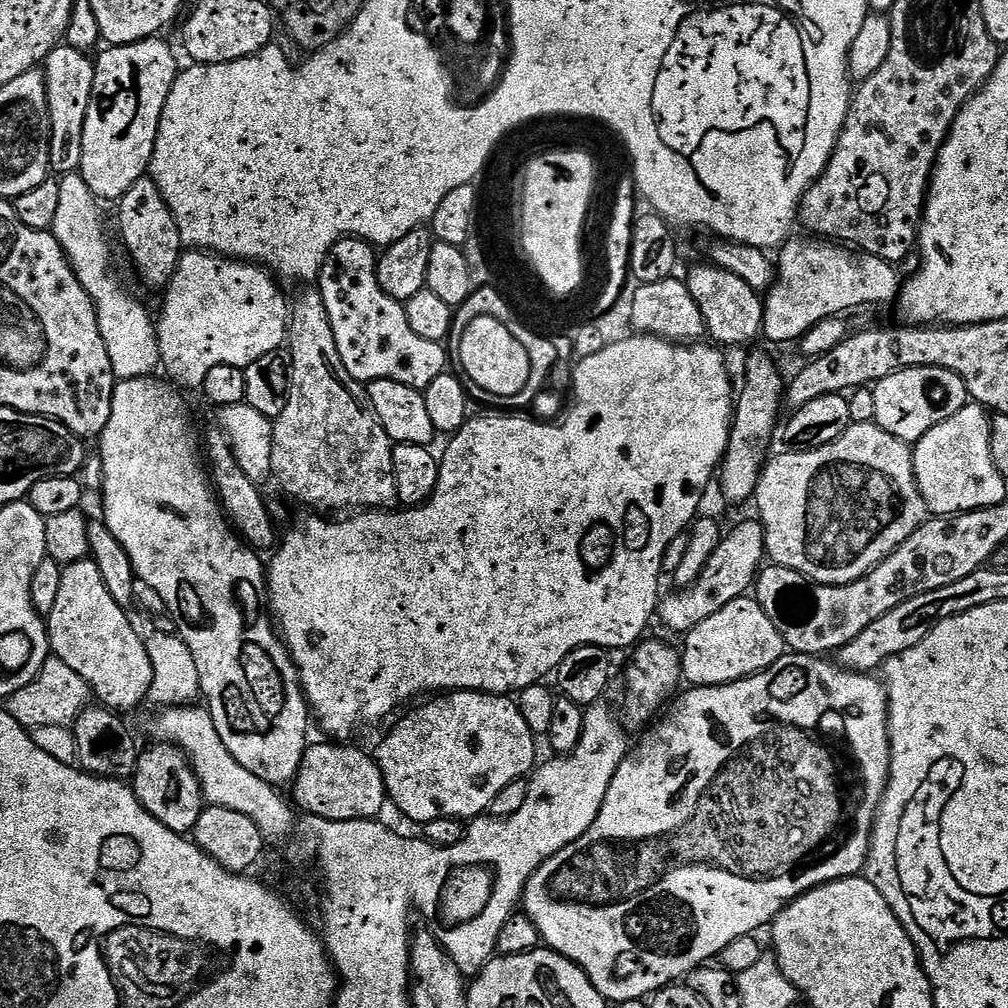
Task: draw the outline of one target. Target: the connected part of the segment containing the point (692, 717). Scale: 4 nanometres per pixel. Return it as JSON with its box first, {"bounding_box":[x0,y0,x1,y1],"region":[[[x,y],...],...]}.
{"bounding_box":[522,654,892,1006],"region":[[[786,654],[778,662],[774,662],[774,666],[770,666],[765,672],[748,676],[744,680],[735,680],[729,684],[715,684],[709,688],[692,686],[687,690],[689,692],[684,697],[681,695],[667,709],[667,712],[669,711],[668,717],[661,724],[653,723],[647,729],[649,732],[641,738],[640,745],[637,748],[635,745],[628,755],[625,756],[610,782],[610,790],[606,790],[606,798],[602,802],[602,810],[598,814],[596,821],[586,830],[586,834],[579,836],[575,842],[569,844],[557,856],[550,857],[528,879],[528,885],[524,888],[524,895],[522,897],[523,911],[534,922],[534,926],[540,932],[541,941],[551,948],[552,951],[557,952],[559,956],[565,956],[567,960],[575,962],[590,978],[593,986],[604,995],[605,1001],[612,1002],[612,1000],[617,1000],[617,1005],[620,1006],[631,1000],[644,1000],[659,992],[661,988],[666,988],[683,981],[693,968],[698,968],[715,961],[736,939],[759,933],[760,931],[758,930],[763,924],[764,927],[771,925],[772,921],[776,919],[776,915],[782,909],[787,908],[792,901],[800,896],[805,896],[810,889],[818,888],[822,884],[828,884],[831,880],[845,880],[848,876],[861,875],[866,868],[868,851],[872,849],[872,827],[876,822],[876,813],[880,810],[880,803],[884,800],[884,791],[888,788],[888,775],[890,774],[890,766],[892,765],[892,743],[888,737],[888,690],[875,675],[847,671],[837,666],[828,658]]]}

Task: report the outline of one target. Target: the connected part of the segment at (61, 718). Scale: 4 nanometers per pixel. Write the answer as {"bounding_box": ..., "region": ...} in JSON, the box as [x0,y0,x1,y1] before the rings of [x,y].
{"bounding_box":[6,655,90,729],"region":[[[49,655],[48,661],[42,666],[42,670],[22,690],[10,694],[6,701],[6,707],[10,718],[18,722],[26,729],[34,729],[38,726],[62,726],[67,728],[76,723],[84,715],[89,707],[90,689],[88,683],[70,670],[66,662],[58,657]]]}

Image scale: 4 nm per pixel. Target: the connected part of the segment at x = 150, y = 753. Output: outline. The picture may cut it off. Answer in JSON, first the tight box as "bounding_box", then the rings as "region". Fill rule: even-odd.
{"bounding_box":[134,742,206,834],"region":[[[156,742],[153,748],[144,748],[134,777],[134,791],[140,805],[162,826],[181,834],[191,833],[206,807],[204,791],[200,789],[200,779],[192,769],[192,763],[182,749],[174,744]]]}

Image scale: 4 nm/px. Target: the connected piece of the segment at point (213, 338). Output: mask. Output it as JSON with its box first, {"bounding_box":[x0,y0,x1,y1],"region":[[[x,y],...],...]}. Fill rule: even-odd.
{"bounding_box":[156,250,290,390],"region":[[[203,250],[185,251],[178,262],[178,270],[174,270],[174,278],[163,293],[164,310],[156,324],[163,370],[165,368],[169,372],[167,375],[181,389],[200,390],[204,387],[206,374],[210,374],[214,366],[246,369],[258,362],[258,358],[266,358],[266,354],[281,351],[289,339],[290,300],[284,297],[279,286],[277,277],[255,262],[233,260]]]}

